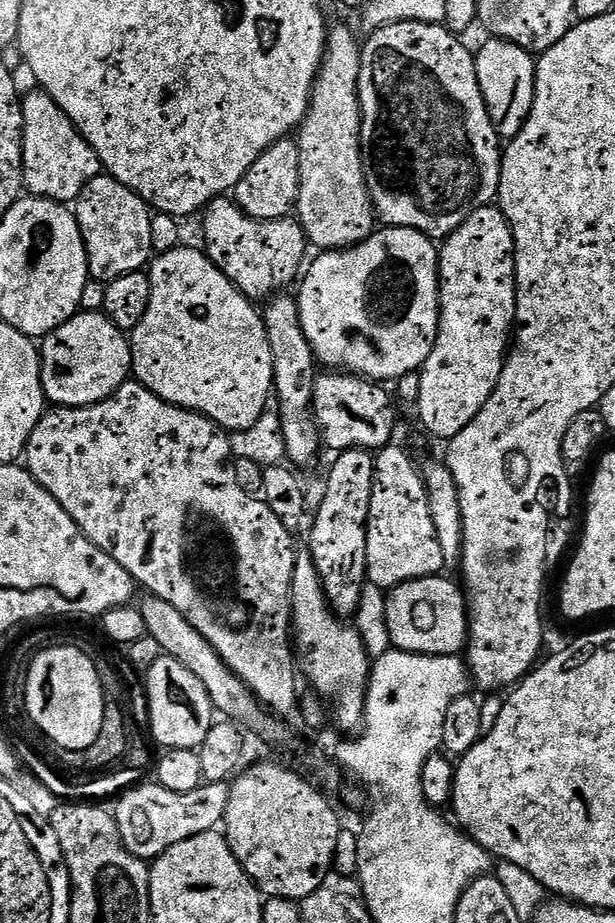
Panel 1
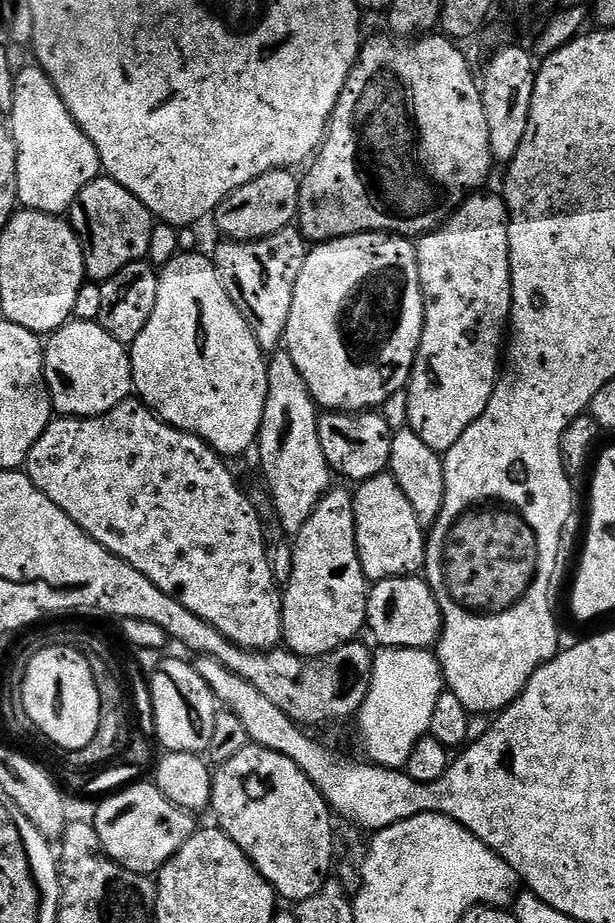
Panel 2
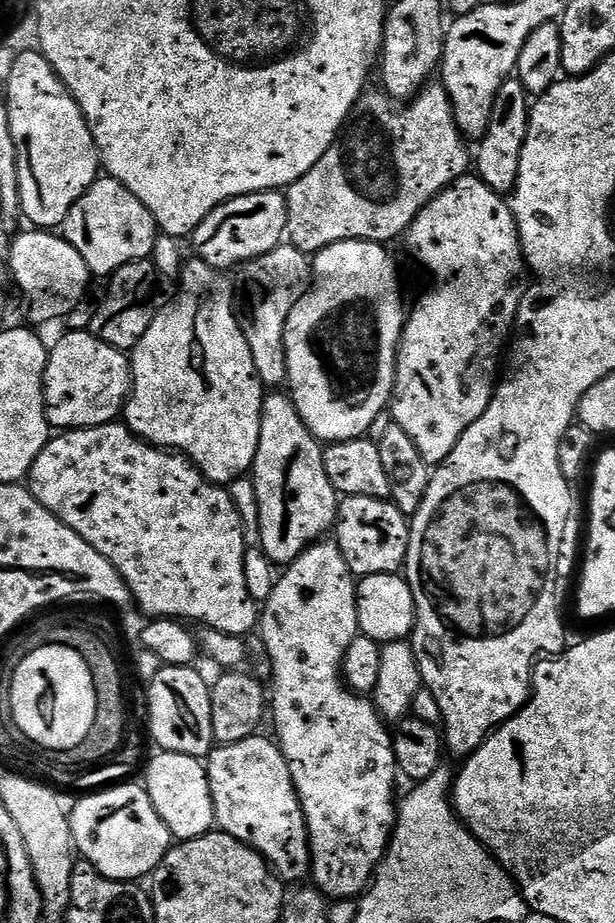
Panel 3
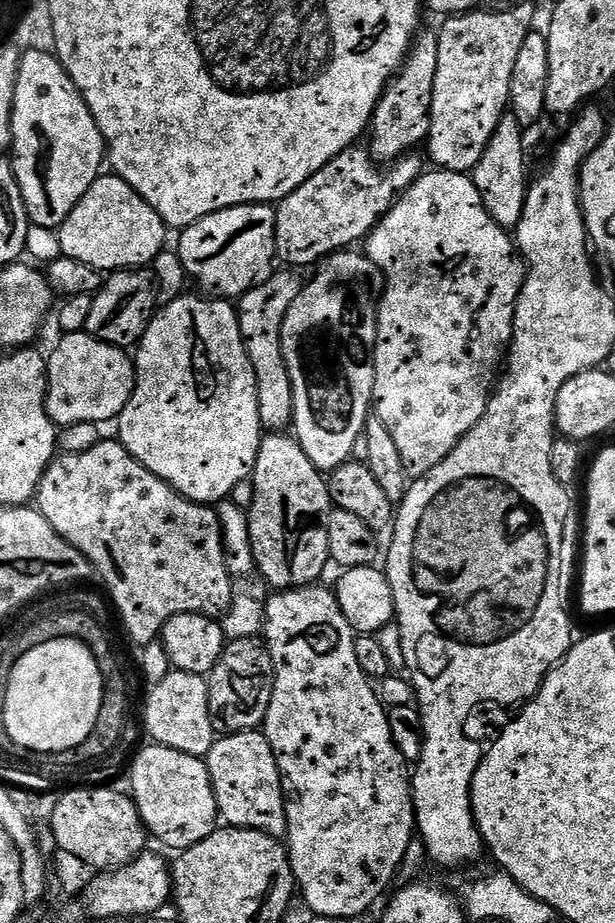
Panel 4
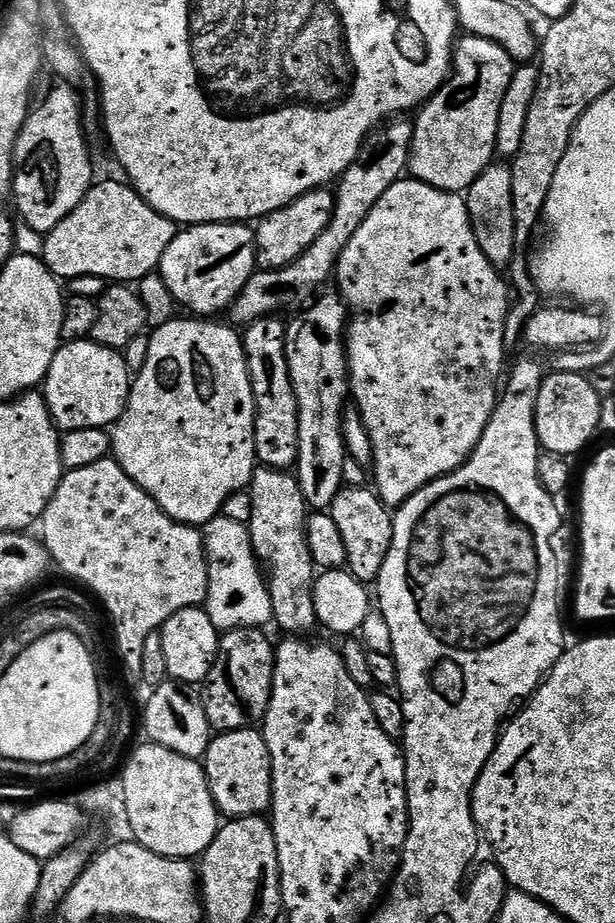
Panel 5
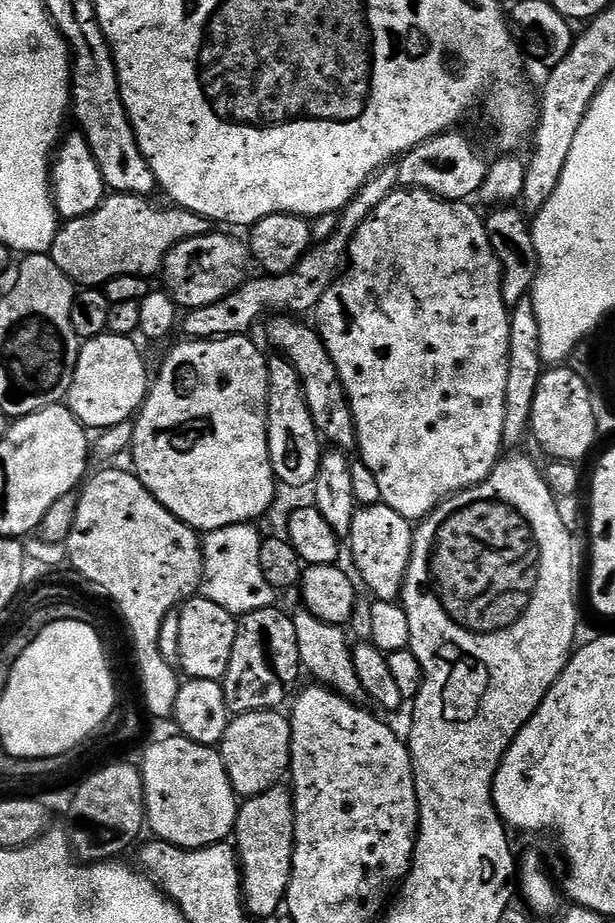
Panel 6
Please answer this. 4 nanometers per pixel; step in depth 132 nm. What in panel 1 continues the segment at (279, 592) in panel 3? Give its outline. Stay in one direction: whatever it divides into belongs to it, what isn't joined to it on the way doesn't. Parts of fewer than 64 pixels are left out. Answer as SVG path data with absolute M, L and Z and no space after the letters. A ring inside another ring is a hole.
M361 448L346 449L335 458L328 480L323 481L322 502L314 510L313 516L316 517L312 520L312 533L308 536L306 548L316 563L329 606L337 616L352 618L358 610L368 575L366 534L376 461L371 451Z

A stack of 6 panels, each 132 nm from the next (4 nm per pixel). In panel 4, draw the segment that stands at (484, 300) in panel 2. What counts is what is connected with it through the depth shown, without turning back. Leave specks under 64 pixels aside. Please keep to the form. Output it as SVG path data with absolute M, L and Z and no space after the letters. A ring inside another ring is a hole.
M428 170L411 184L392 205L387 216L376 225L366 238L366 255L377 273L384 275L384 296L379 297L376 310L376 349L374 350L374 394L372 402L374 415L390 430L394 446L398 446L398 455L409 477L417 478L434 470L458 446L458 442L488 412L488 398L498 380L498 373L506 360L508 346L512 342L512 323L516 313L516 299L520 297L520 288L524 285L526 265L518 255L513 237L494 219L483 205L478 186L473 177L463 172L445 172Z

